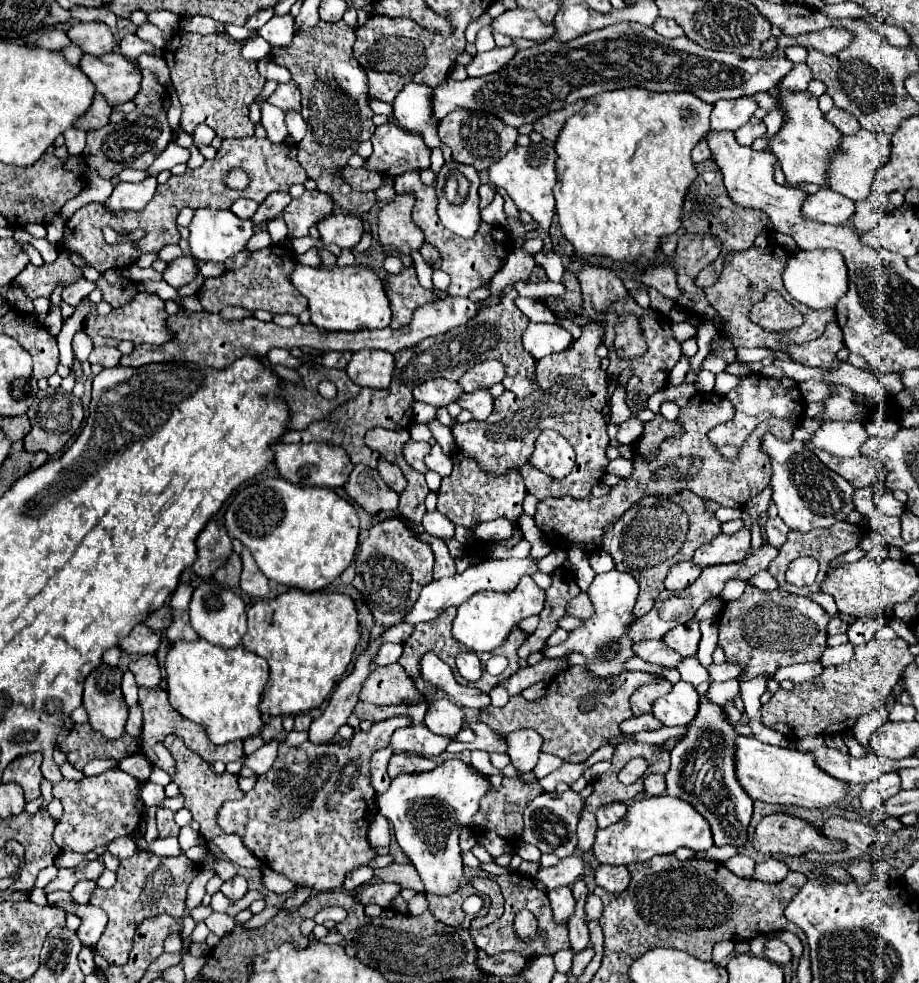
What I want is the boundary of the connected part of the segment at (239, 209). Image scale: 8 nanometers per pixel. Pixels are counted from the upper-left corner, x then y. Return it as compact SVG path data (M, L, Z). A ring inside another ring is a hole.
M236 200L230 210L232 210L238 218L250 218L250 216L256 212L256 208L258 208L258 204L252 202L252 200Z

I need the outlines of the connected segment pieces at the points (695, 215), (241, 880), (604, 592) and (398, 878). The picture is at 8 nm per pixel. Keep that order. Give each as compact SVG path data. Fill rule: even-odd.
M706 160L702 164L696 164L696 168L698 168L698 178L694 180L694 186L690 188L690 194L686 198L688 202L684 204L682 224L684 224L686 232L700 232L700 234L710 232L710 234L716 234L722 240L720 256L708 268L704 268L696 278L696 284L700 288L708 288L716 282L716 278L720 278L724 254L728 250L746 250L746 248L750 248L754 244L756 236L762 234L768 228L768 216L760 210L748 210L748 208L742 208L742 206L736 206L728 198L728 194L724 190L720 168L716 166L716 162ZM694 196L696 196L696 200L694 200Z
M234 876L230 880L226 880L220 888L220 892L230 898L230 900L240 900L246 892L248 892L248 884L246 884L246 878L244 876Z
M610 570L606 574L596 574L594 582L590 584L588 588L588 594L590 594L590 600L594 602L596 606L596 614L594 618L586 620L586 624L582 628L576 628L572 632L572 636L562 644L558 646L560 652L580 652L588 658L588 664L586 668L596 674L596 676L612 676L612 674L620 674L624 668L622 668L622 662L632 654L630 646L632 646L632 640L626 638L626 626L632 622L632 608L636 604L636 598L638 598L638 582L632 578L632 574L628 572L620 572L620 570Z
M390 864L386 868L374 870L374 876L380 878L382 882L396 882L402 888L412 888L416 892L422 892L422 882L420 876L416 874L416 868L412 864Z

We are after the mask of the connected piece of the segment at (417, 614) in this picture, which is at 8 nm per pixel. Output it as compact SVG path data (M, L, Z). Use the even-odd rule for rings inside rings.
M528 556L528 558L504 558L504 560L484 560L476 566L470 566L466 572L456 574L452 578L440 578L440 580L432 580L428 586L424 586L424 590L420 592L420 598L416 600L416 606L406 614L404 622L428 622L438 618L448 606L460 606L462 602L466 602L470 598L470 594L476 594L480 590L494 590L494 592L510 592L518 586L520 578L524 574L534 576L538 570L538 560Z

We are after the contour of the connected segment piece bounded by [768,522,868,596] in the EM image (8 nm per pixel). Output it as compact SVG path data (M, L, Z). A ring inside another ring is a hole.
M836 522L836 524L830 526L830 528L810 530L810 532L806 532L806 534L802 534L802 532L790 532L786 544L784 544L784 546L780 548L780 552L778 552L778 558L774 558L774 560L770 562L768 572L776 578L778 588L782 588L782 590L786 590L786 592L790 592L790 594L810 596L810 594L814 594L814 592L820 592L820 582L824 582L824 578L826 578L826 568L828 568L830 560L832 560L834 556L840 556L840 554L844 554L844 552L848 552L848 550L858 548L860 542L862 542L862 538L864 538L866 534L868 534L868 526L864 526L864 524L850 524L850 522ZM798 556L814 556L814 558L818 556L820 572L818 572L816 584L812 584L810 588L794 588L794 586L788 584L786 578L784 578L784 572L786 572L786 568L788 568L788 562L792 562L792 560L798 558Z

